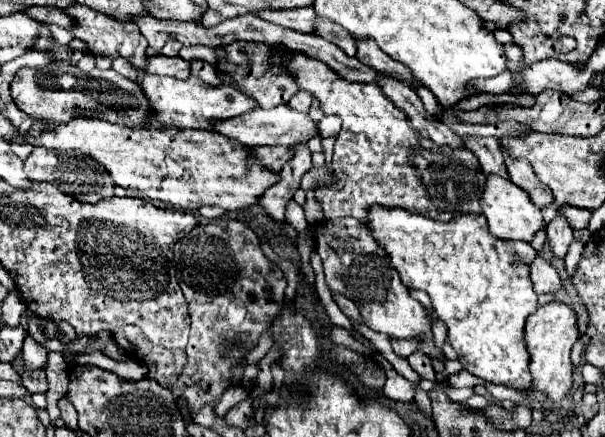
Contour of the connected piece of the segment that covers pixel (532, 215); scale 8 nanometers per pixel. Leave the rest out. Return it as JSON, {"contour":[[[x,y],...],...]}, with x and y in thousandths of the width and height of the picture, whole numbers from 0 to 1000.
{"contour":[[[807,403],[803,412],[803,439],[797,444],[797,481],[807,503],[810,535],[826,545],[826,549],[863,549],[863,554],[879,554],[889,526],[899,526],[899,499],[893,490],[893,476],[883,471],[876,449],[856,430],[846,412],[826,407],[826,403]]]}

